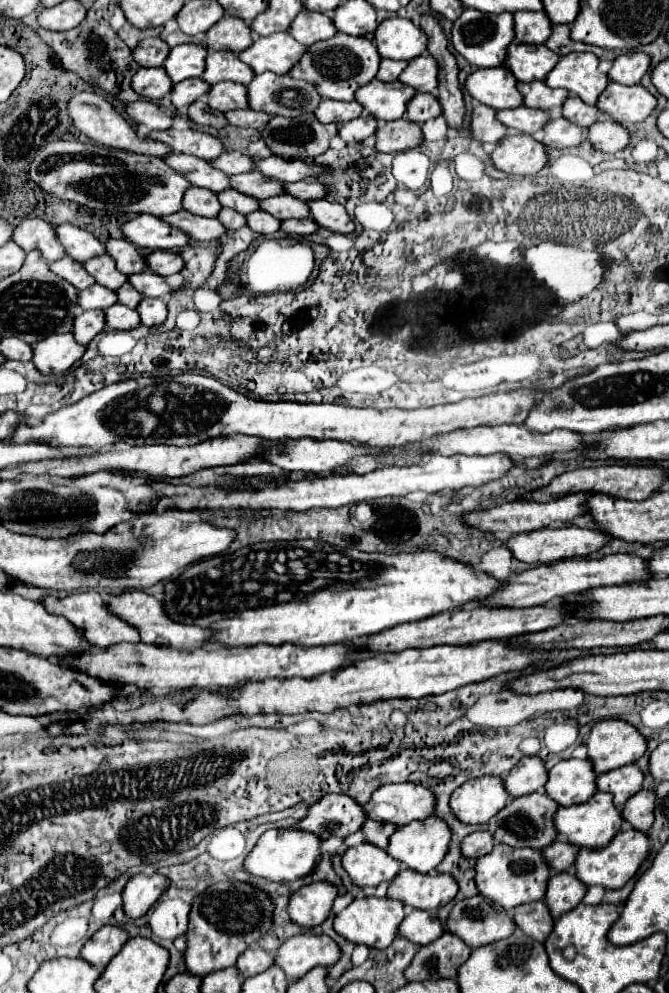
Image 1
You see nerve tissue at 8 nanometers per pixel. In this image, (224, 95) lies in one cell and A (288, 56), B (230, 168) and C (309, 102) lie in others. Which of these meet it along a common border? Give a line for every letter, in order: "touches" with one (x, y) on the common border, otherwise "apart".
A: apart
B: apart
C: touches (247, 96)

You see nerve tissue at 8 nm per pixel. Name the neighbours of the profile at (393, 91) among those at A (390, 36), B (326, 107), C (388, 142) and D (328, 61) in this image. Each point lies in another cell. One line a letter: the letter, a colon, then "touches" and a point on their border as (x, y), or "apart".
A: apart
B: touches (361, 104)
C: touches (392, 119)
D: touches (362, 86)

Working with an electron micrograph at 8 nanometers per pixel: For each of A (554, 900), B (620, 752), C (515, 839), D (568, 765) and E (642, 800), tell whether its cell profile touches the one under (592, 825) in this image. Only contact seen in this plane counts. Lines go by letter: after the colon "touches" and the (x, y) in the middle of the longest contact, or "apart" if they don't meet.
A: apart
B: apart
C: touches (554, 823)
D: touches (579, 802)
E: touches (622, 816)

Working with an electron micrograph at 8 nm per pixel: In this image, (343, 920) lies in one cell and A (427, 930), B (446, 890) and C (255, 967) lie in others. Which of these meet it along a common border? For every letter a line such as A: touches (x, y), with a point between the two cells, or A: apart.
A: touches (402, 921)
B: touches (398, 900)
C: apart

